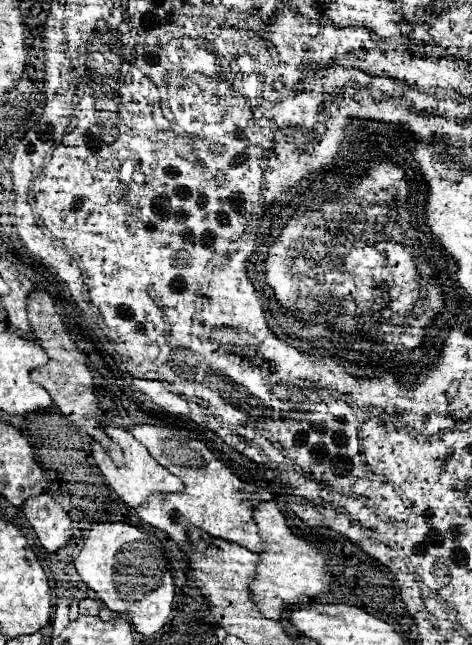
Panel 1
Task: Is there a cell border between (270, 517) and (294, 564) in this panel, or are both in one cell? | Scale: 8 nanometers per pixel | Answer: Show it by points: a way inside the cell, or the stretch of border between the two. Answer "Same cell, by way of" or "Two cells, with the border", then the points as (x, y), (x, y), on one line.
Same cell, by way of (281, 541)

